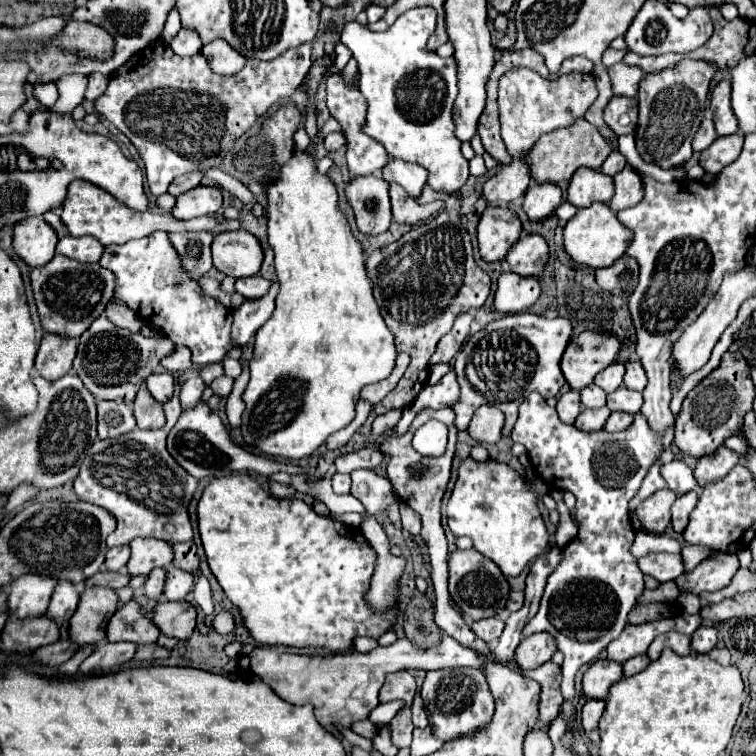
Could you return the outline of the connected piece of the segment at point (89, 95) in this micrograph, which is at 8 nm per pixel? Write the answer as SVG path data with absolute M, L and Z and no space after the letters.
M90 74L88 76L88 88L86 88L86 100L94 102L98 96L102 96L102 92L108 86L108 78L102 74Z

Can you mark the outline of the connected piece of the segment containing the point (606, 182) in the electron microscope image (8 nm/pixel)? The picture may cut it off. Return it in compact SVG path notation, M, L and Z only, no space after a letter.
M578 168L570 180L568 192L566 192L566 200L576 206L576 208L586 208L592 202L608 202L614 194L614 184L610 176L604 176L600 170L590 170L590 168Z

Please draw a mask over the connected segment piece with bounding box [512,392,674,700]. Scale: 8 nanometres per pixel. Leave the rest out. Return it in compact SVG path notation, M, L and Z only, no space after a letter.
M530 392L526 400L520 404L518 420L512 430L512 440L526 446L528 456L532 460L532 468L538 474L540 480L548 482L552 488L568 490L576 496L576 520L580 522L578 536L564 548L564 560L558 564L558 568L550 574L540 610L538 614L524 626L522 634L524 638L536 632L548 632L558 642L558 648L564 654L562 662L562 694L566 700L574 698L574 676L580 666L592 662L598 658L598 654L620 636L620 632L626 626L626 618L630 610L634 608L636 600L644 592L644 580L642 570L638 568L638 560L632 556L630 546L634 542L634 528L630 526L628 516L628 502L636 496L644 476L648 474L650 466L664 454L664 450L672 444L674 438L674 426L666 428L666 434L656 434L642 412L634 414L634 422L616 434L598 430L598 432L582 432L576 430L576 426L562 424L556 416L556 410L546 404L538 392Z

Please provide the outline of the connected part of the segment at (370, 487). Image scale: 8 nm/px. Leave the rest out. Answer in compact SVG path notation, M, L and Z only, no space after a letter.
M356 470L352 474L350 494L362 502L366 516L380 516L390 504L398 502L390 480L372 470Z

